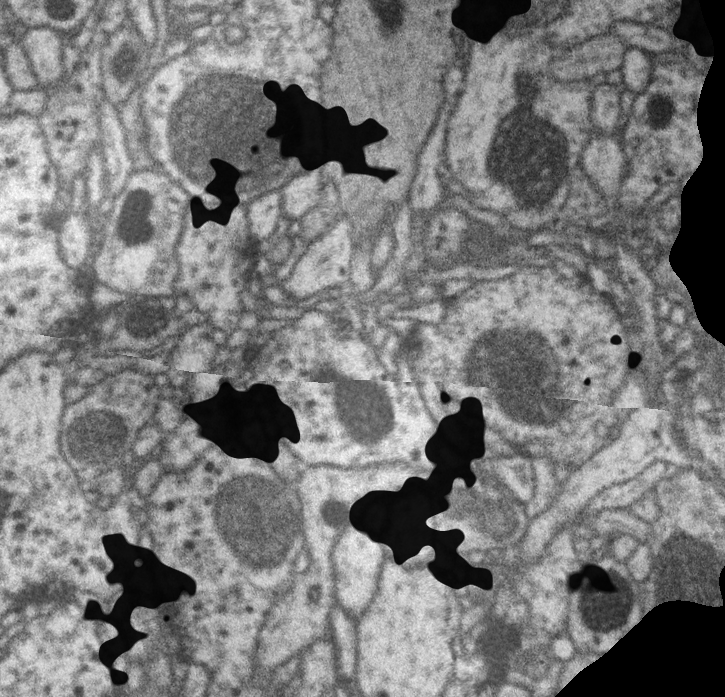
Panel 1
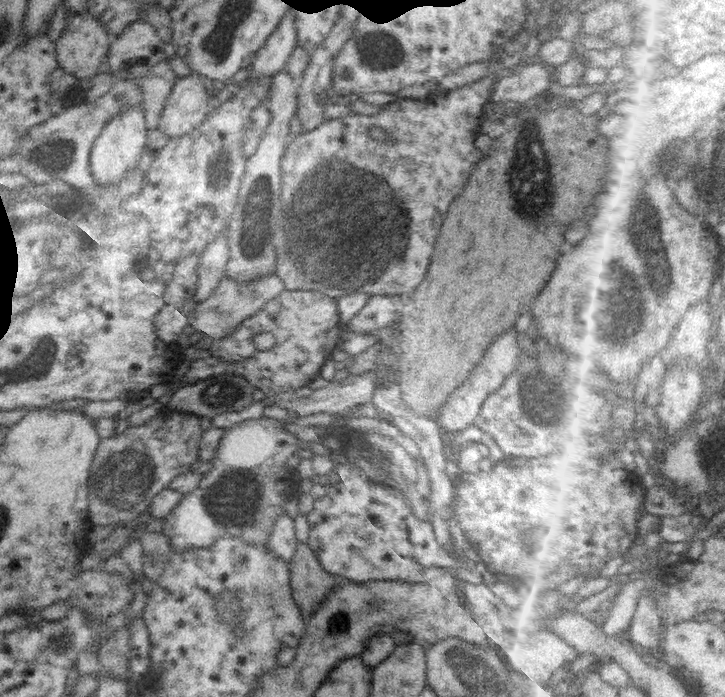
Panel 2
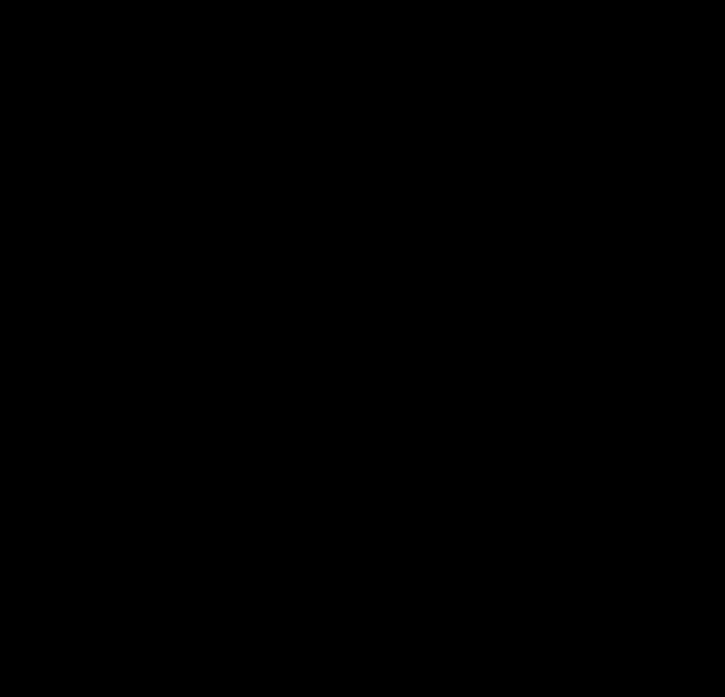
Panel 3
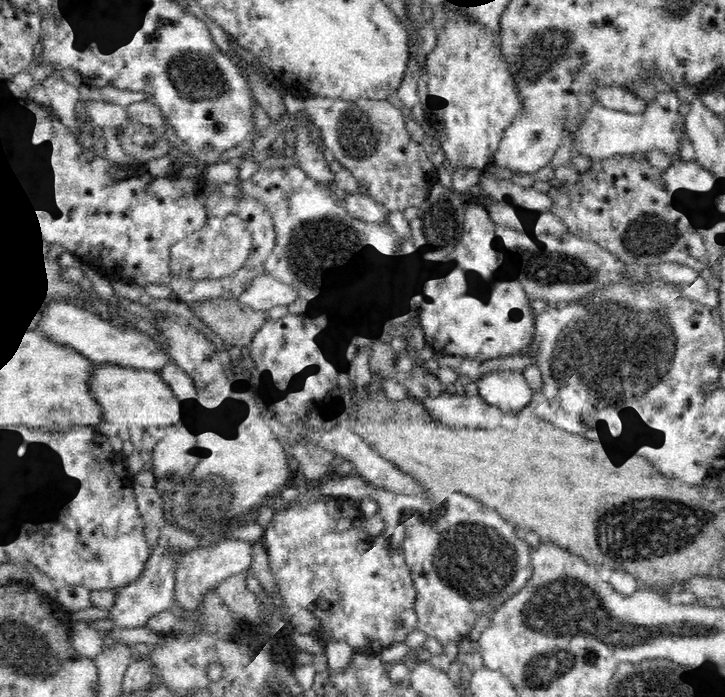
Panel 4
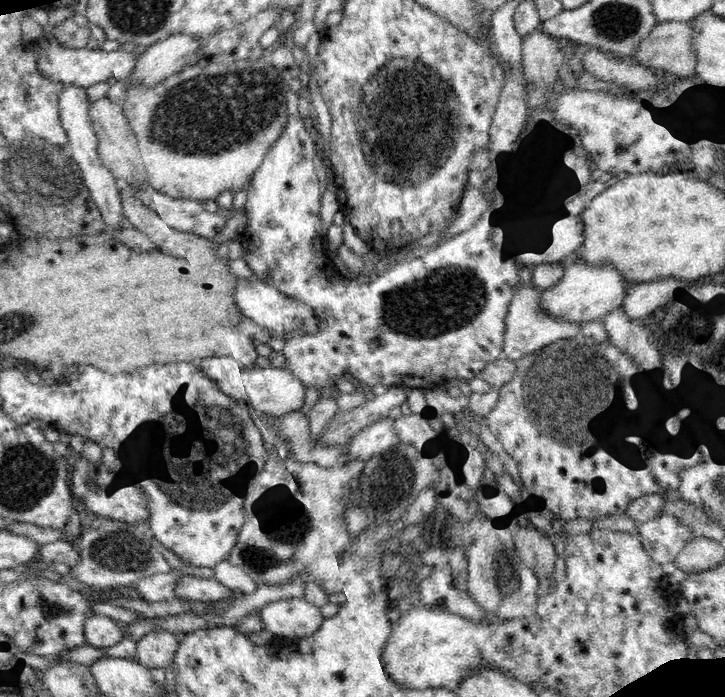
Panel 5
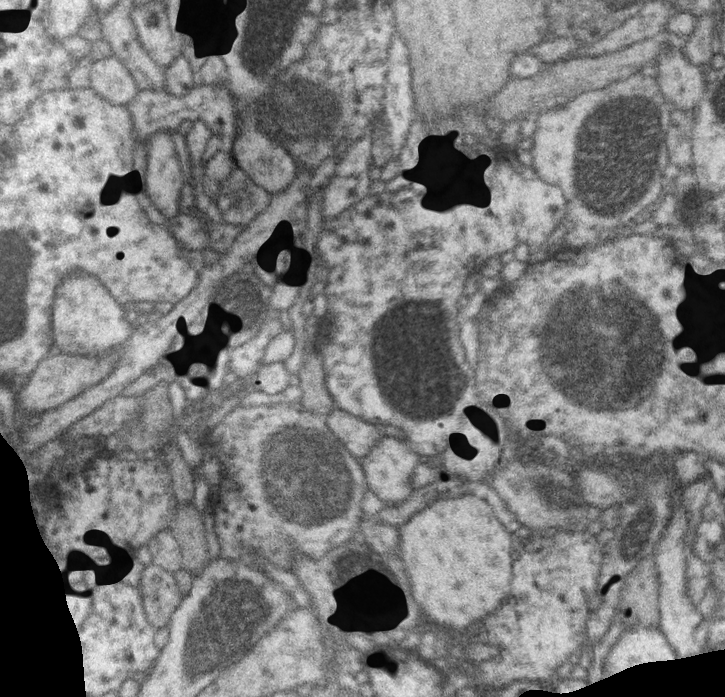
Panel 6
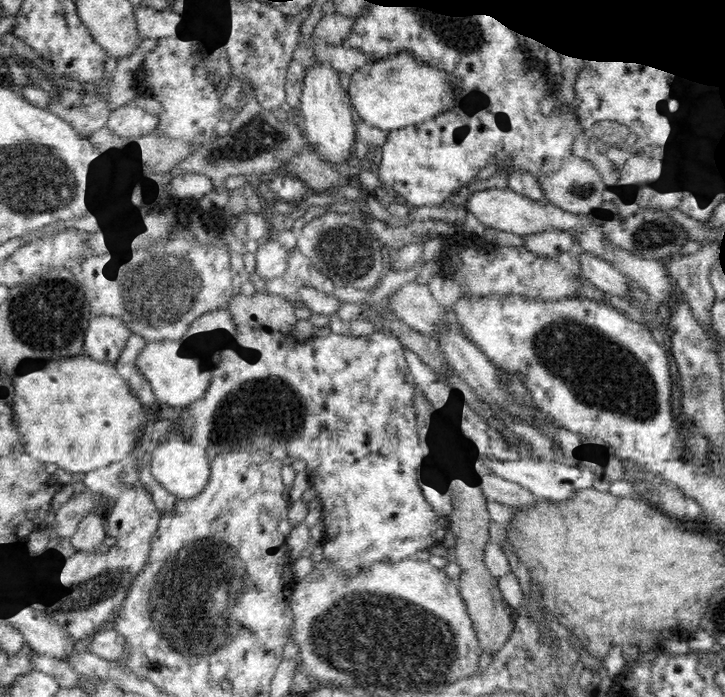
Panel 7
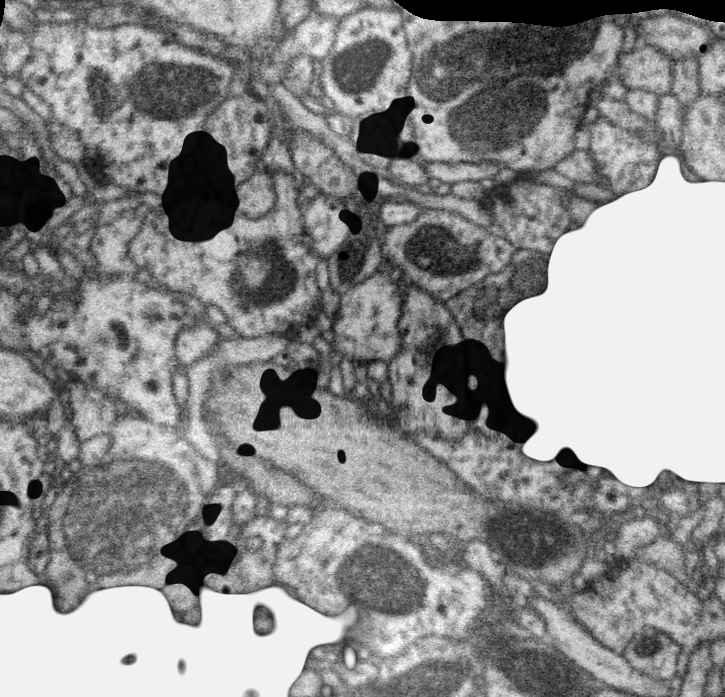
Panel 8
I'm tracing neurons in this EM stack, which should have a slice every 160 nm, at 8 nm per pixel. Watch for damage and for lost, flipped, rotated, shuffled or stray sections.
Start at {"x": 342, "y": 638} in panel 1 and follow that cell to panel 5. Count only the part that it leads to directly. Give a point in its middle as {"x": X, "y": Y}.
{"x": 639, "y": 301}

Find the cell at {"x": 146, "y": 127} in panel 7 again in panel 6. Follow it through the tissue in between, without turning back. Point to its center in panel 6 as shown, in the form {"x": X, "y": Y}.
{"x": 165, "y": 550}

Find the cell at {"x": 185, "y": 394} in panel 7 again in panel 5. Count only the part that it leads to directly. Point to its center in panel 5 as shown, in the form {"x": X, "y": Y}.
{"x": 585, "y": 294}

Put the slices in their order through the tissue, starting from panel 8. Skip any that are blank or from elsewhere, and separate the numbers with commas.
8, 4, 2, 1, 5, 6, 7

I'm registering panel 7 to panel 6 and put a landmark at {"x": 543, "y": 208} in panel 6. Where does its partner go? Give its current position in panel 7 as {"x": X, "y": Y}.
{"x": 345, "y": 566}

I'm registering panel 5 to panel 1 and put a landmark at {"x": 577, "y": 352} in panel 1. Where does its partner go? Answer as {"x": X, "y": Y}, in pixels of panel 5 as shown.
{"x": 390, "y": 46}

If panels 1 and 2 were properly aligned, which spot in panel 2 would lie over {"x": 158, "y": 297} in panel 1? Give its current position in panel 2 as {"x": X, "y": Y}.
{"x": 247, "y": 372}

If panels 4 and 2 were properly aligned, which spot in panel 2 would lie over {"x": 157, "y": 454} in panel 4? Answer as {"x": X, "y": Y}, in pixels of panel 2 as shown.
{"x": 446, "y": 693}

